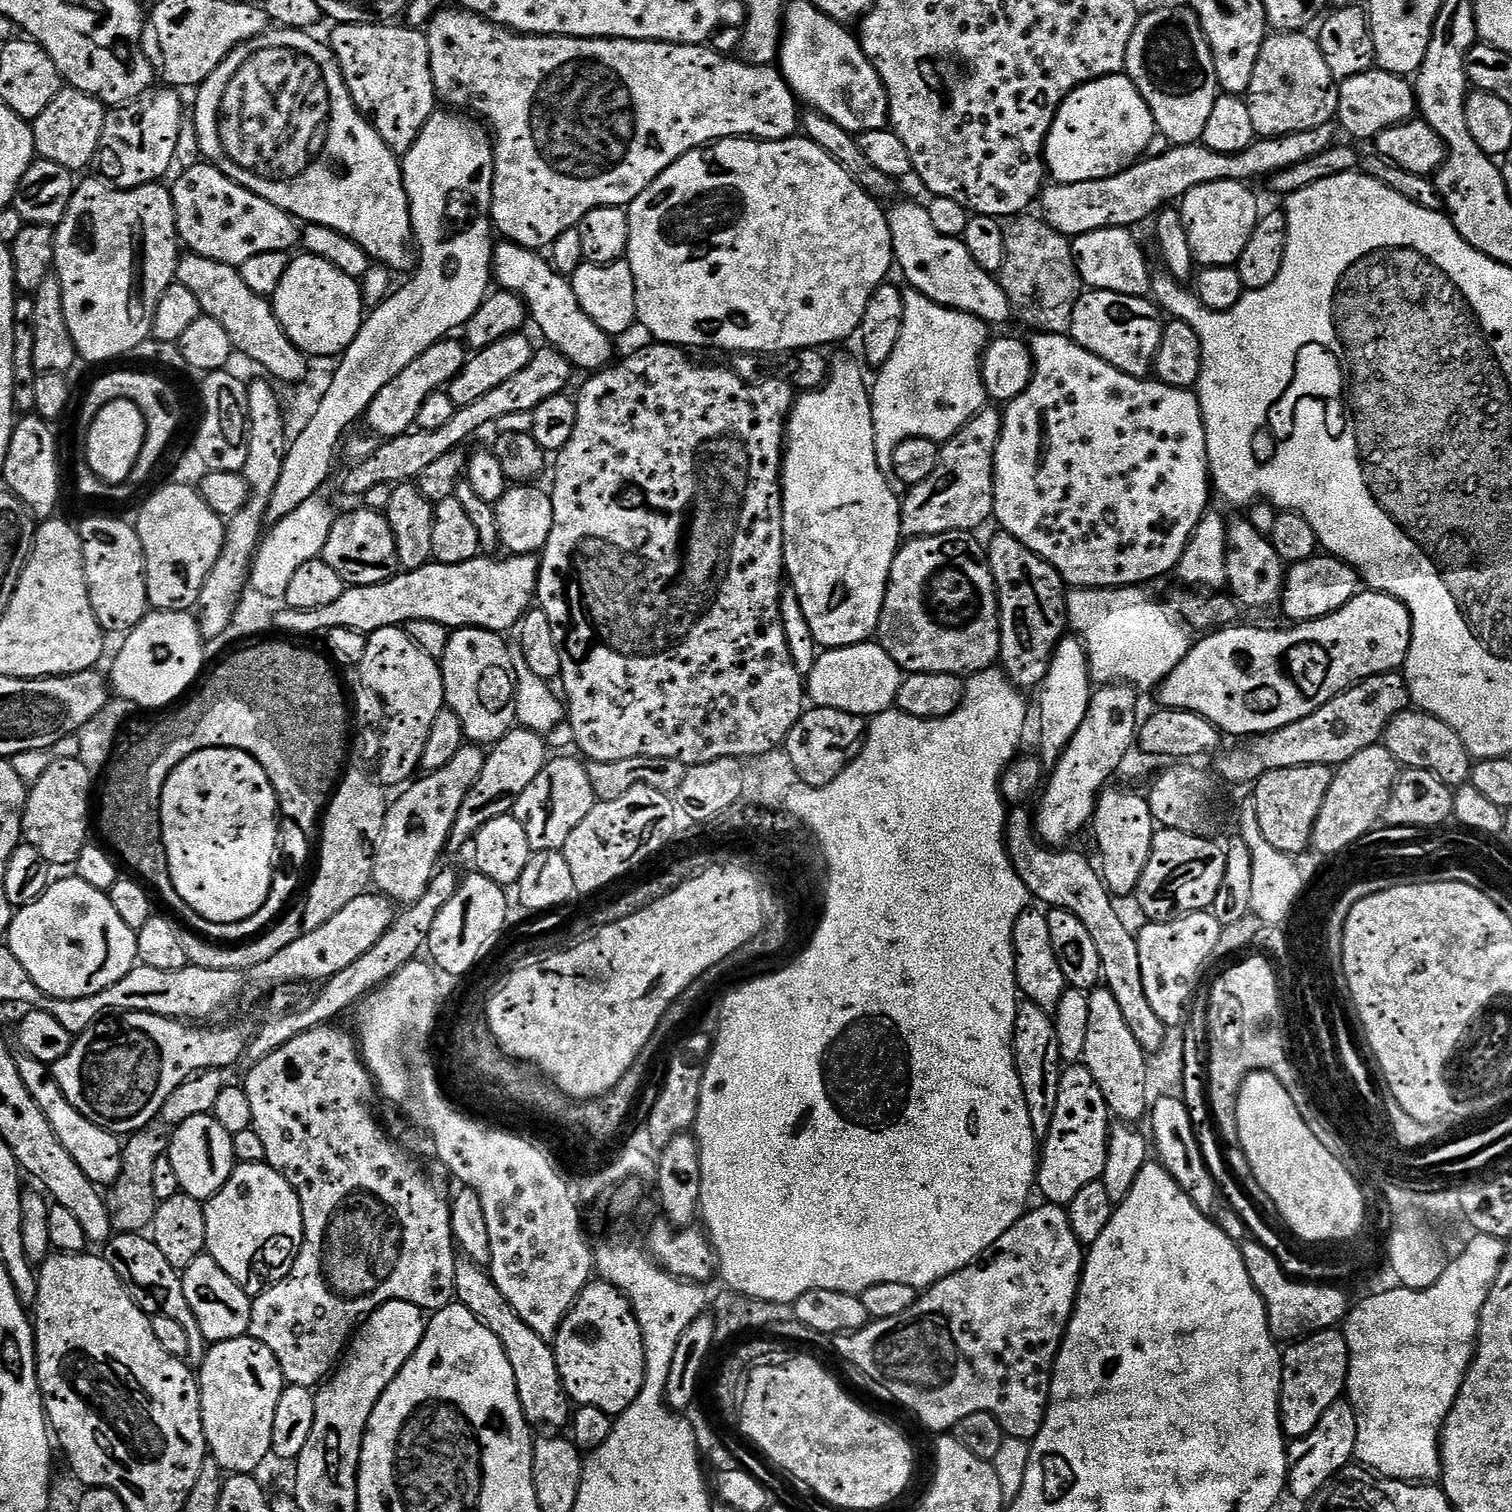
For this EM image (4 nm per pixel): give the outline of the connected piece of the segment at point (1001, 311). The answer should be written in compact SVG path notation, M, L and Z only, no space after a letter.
M896 204L887 209L886 215L892 231L895 267L904 271L915 291L947 308L977 316L989 326L1006 323L1008 316L1010 320L1008 295L999 279L974 262L963 239L940 234L931 224L931 214L924 204Z

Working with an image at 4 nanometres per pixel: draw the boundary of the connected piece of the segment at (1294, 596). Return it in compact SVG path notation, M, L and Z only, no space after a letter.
M1317 554L1306 562L1298 562L1287 569L1282 605L1284 604L1285 614L1292 619L1289 621L1317 620L1342 610L1342 606L1346 606L1360 591L1360 574L1352 565L1331 554Z

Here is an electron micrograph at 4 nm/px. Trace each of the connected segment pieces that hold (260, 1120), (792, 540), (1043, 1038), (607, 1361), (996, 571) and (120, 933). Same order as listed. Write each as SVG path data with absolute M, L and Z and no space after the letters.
M335 1023L323 1024L317 1028L306 1030L306 1034L298 1034L298 1038L290 1038L286 1046L278 1046L270 1058L262 1058L252 1068L247 1069L242 1087L246 1090L246 1098L250 1098L250 1114L252 1115L252 1128L258 1134L266 1150L266 1163L278 1174L290 1182L290 1186L298 1194L298 1202L302 1210L302 1226L304 1237L300 1252L296 1255L294 1266L286 1278L282 1278L276 1284L271 1284L266 1291L252 1301L252 1317L250 1318L249 1333L262 1346L267 1346L270 1354L278 1358L278 1366L282 1370L285 1381L288 1384L297 1384L303 1388L315 1389L337 1367L338 1361L343 1357L350 1341L358 1327L375 1308L380 1308L391 1300L410 1302L429 1313L440 1311L447 1304L456 1300L456 1283L454 1274L458 1263L458 1248L452 1238L450 1226L449 1197L443 1196L430 1181L424 1177L424 1172L416 1168L416 1164L403 1152L396 1148L396 1144L384 1133L382 1125L376 1121L376 1112L372 1109L372 1103L378 1100L378 1089L372 1079L372 1074L360 1057L357 1041L351 1035L348 1036L342 1029L336 1028Z
M848 356L833 359L827 381L795 397L786 425L782 465L784 566L791 591L798 594L806 622L810 622L816 643L824 650L863 644L877 635L888 576L902 544L902 500L888 485L889 477L876 453L870 384L864 381L861 361L857 360Z
M1029 1000L1017 1003L1012 1052L1016 1056L1022 1094L1030 1110L1030 1126L1037 1138L1043 1138L1048 1135L1050 1122L1054 1122L1054 1106L1058 1106L1058 1082L1062 1071L1058 1030L1053 1013L1042 1010L1042 1006Z
M589 1282L585 1286L582 1294L578 1294L572 1309L566 1314L566 1318L560 1323L560 1332L554 1341L554 1351L558 1362L558 1374L573 1405L598 1406L598 1410L615 1418L628 1409L634 1398L638 1398L638 1390L642 1390L646 1370L644 1335L630 1302L614 1285Z
M1001 531L1000 536L996 536L992 541L987 541L986 555L988 565L992 567L992 573L996 579L996 591L1000 594L1000 654L998 657L999 663L1002 665L1003 671L1007 672L1011 677L1013 684L1021 690L1029 690L1035 686L1043 685L1046 674L1048 673L1048 663L1052 660L1053 654L1056 653L1056 648L1059 647L1060 641L1066 635L1066 625L1068 624L1068 605L1066 603L1066 585L1064 579L1054 570L1054 566L1047 564L1041 556L1031 552L1026 545L1018 542L1018 538L1014 538L1008 532Z
M69 874L65 880L53 879L38 899L13 915L6 943L18 962L26 966L26 974L34 978L38 990L59 1000L77 1000L114 986L114 982L126 978L126 974L137 967L136 933L122 922L108 893L94 890L94 886L82 882L79 876Z

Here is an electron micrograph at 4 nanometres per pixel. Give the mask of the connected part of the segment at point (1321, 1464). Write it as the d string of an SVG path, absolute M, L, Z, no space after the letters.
M1341 1398L1322 1414L1322 1422L1314 1426L1310 1435L1300 1440L1291 1441L1288 1458L1291 1461L1288 1469L1287 1491L1292 1492L1296 1500L1311 1501L1318 1495L1331 1480L1334 1480L1340 1472L1353 1463L1356 1455L1356 1443L1358 1442L1358 1418L1352 1405L1352 1401Z

